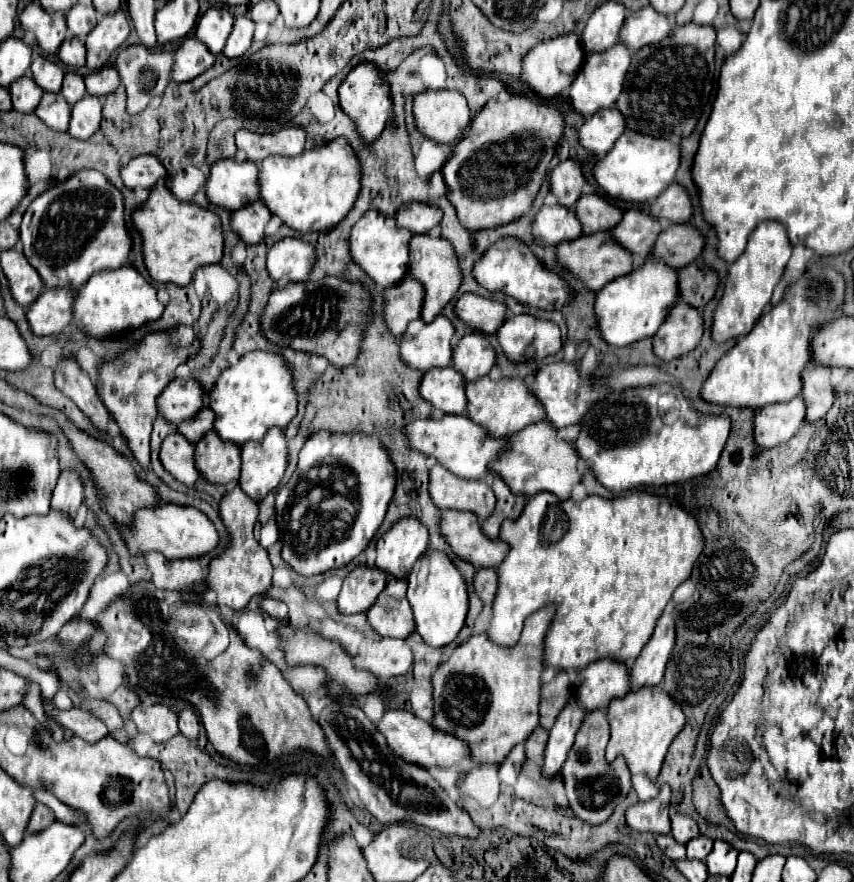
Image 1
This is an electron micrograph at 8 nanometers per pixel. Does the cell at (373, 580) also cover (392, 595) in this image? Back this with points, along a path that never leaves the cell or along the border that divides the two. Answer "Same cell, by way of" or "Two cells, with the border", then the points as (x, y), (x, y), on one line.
Two cells, with the border (367, 611), (369, 611), (369, 608), (373, 606), (375, 600), (379, 597), (379, 594), (381, 594), (381, 592), (385, 589), (387, 578), (389, 576)

